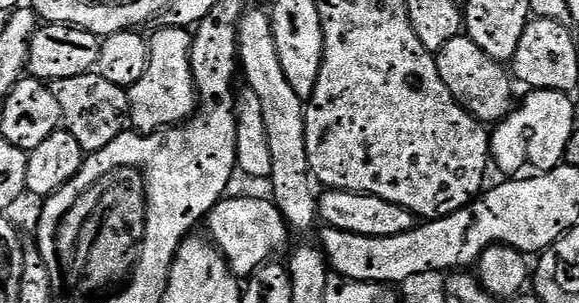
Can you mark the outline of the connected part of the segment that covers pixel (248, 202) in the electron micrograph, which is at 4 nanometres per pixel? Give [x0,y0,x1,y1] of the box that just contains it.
[205,195,289,274]

